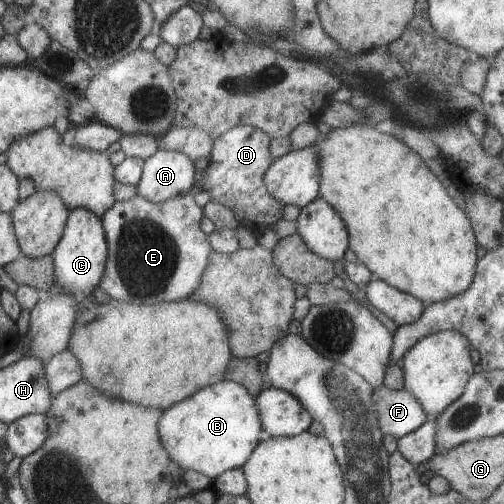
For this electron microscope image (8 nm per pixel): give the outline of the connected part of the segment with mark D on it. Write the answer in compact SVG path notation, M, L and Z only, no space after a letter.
M240 124L234 126L213 141L209 155L210 163L207 168L197 172L200 176L196 176L194 180L194 189L209 192L210 201L216 200L228 206L234 212L239 225L258 236L272 224L284 219L282 216L284 204L276 200L264 184L264 176L274 162L270 153L272 141L264 130L254 126Z

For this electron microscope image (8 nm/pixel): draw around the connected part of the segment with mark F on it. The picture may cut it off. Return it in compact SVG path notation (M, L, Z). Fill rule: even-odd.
M385 385L373 390L372 400L376 406L378 423L383 436L396 436L400 439L411 434L427 422L428 416L420 402L402 390L388 390Z

